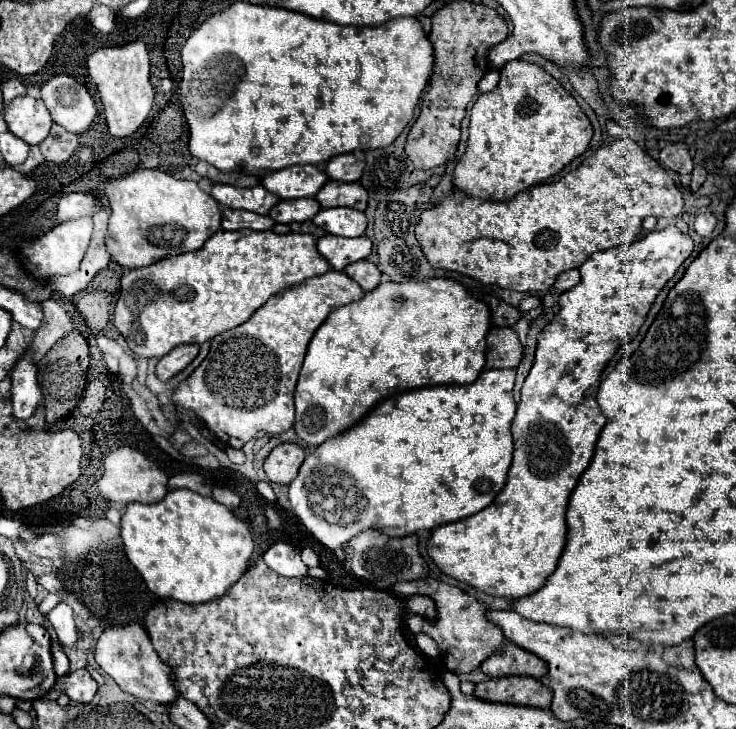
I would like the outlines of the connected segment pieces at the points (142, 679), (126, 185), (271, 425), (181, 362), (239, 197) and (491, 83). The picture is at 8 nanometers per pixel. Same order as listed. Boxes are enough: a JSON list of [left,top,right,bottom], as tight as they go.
[[96,624,180,706],[106,170,220,268],[174,270,364,448],[156,344,200,382],[210,184,280,214],[478,70,498,92]]

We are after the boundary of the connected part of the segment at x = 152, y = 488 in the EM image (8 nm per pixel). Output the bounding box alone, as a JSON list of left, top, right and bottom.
[96,446,168,506]

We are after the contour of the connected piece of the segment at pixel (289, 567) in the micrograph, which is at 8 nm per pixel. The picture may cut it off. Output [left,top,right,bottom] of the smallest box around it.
[264,542,308,576]

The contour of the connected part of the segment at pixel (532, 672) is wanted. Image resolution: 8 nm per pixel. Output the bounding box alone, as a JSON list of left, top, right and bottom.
[482,640,548,678]

